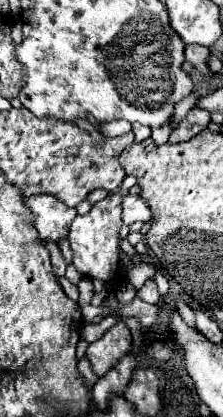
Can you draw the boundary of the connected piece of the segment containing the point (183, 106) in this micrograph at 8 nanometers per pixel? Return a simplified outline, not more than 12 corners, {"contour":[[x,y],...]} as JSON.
{"contour":[[191,93],[174,106],[173,129],[195,106],[197,96]]}

